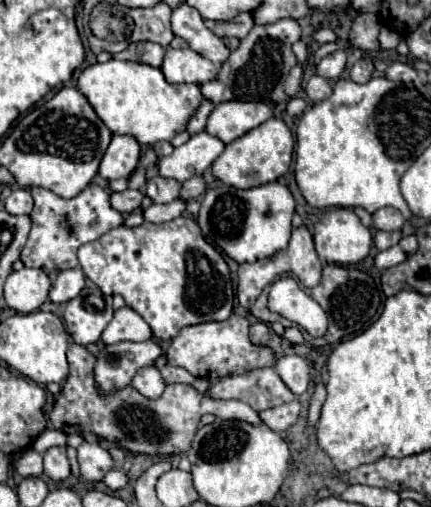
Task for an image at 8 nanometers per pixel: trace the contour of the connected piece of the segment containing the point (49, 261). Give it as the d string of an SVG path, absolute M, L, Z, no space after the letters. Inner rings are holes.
M88 185L72 199L62 199L44 187L32 187L30 193L34 197L34 211L30 213L32 231L20 257L26 267L40 267L44 271L74 269L78 267L76 251L80 245L94 241L106 231L124 223L122 213L110 205L110 193L98 185Z

